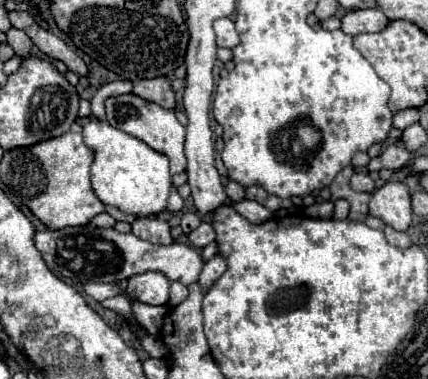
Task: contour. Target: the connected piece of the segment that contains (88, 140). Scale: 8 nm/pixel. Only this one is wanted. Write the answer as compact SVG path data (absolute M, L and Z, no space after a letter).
M91 117L83 125L83 141L93 151L95 159L91 165L91 187L101 203L119 207L133 215L157 215L167 207L167 197L173 191L169 159L137 137Z

